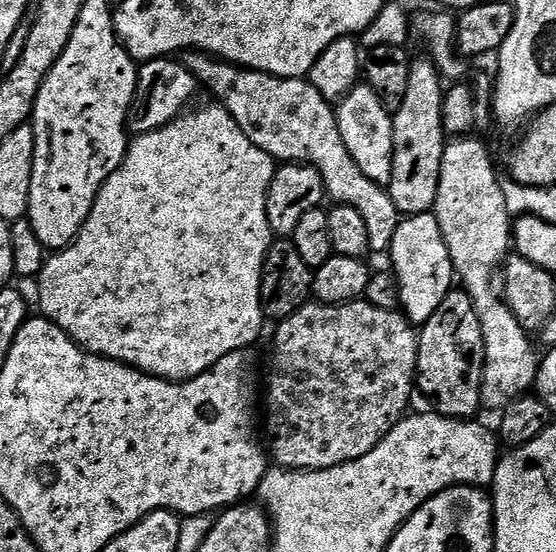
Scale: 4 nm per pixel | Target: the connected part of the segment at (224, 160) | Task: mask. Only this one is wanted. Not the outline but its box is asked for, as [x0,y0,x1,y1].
[35,105,275,382]

